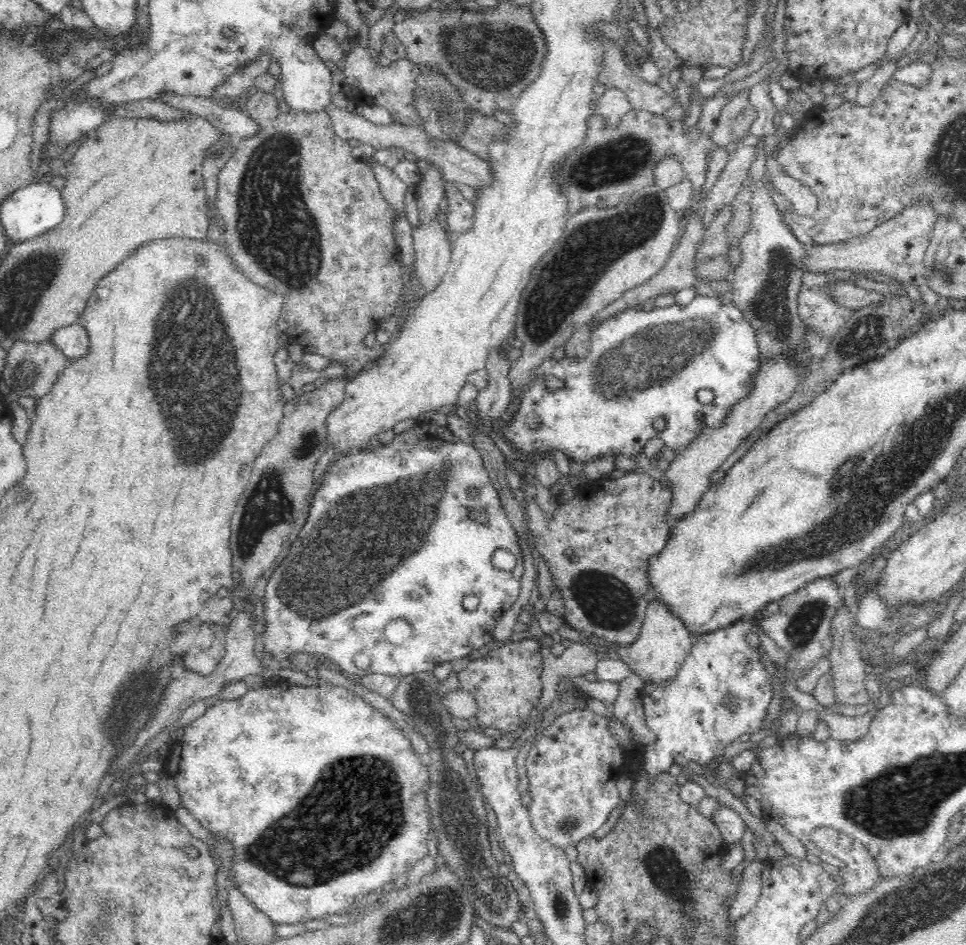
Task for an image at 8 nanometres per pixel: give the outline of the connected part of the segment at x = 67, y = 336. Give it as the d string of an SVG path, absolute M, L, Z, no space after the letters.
M74 323L57 328L52 334L51 341L54 346L62 349L69 360L88 356L90 340L86 327Z

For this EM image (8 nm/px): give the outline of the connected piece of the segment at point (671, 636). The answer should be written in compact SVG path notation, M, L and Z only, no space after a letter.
M649 599L646 616L638 638L628 647L615 647L617 655L628 666L632 673L636 673L643 683L658 683L668 685L668 680L674 680L690 654L694 637L686 625L674 616L669 608L659 600Z

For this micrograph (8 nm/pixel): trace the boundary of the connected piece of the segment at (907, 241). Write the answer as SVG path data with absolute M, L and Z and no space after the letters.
M914 204L895 218L874 228L869 234L835 244L809 246L807 257L801 262L802 269L812 273L828 273L836 270L846 273L876 272L892 277L894 281L904 285L916 287L926 285L928 278L924 256L936 228L934 226L936 220L938 218L930 206Z

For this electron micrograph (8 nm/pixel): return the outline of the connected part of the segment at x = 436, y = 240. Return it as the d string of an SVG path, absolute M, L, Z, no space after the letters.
M439 212L430 224L413 227L416 251L415 274L421 294L432 292L438 287L448 271L452 247L445 226L444 215Z

